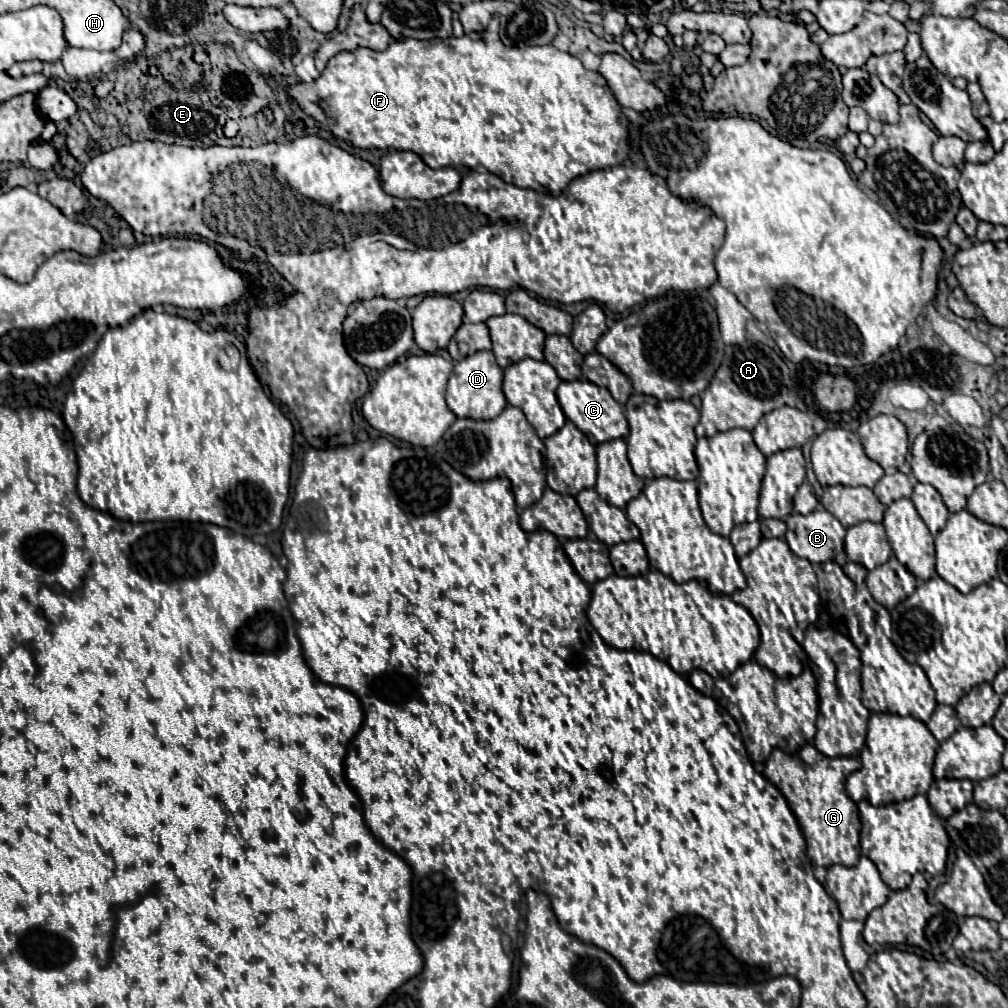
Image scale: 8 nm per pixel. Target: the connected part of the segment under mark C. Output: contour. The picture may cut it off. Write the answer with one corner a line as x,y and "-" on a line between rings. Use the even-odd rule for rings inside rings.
581,379
561,381
557,387
557,399
565,417
573,421
577,429
581,429
581,433
585,433
595,445
617,439
617,437
621,439
627,437
629,427
627,427
623,407
611,397
611,393
605,387
597,387
591,381
581,381

